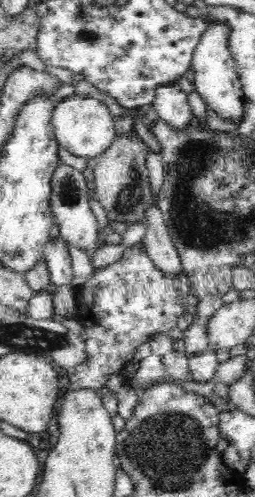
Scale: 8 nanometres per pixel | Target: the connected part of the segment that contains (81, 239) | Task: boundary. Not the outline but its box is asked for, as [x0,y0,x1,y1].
[50,163,99,249]

